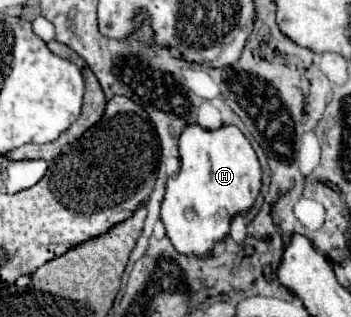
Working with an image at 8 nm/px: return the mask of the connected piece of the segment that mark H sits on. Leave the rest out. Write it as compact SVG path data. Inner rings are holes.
M199 125L187 127L187 131L183 131L183 135L179 137L179 161L181 161L179 171L167 179L167 191L161 205L161 221L177 253L207 257L213 251L215 243L223 241L229 235L229 221L253 207L261 191L263 171L251 143L233 125L225 125L217 131L207 131Z

